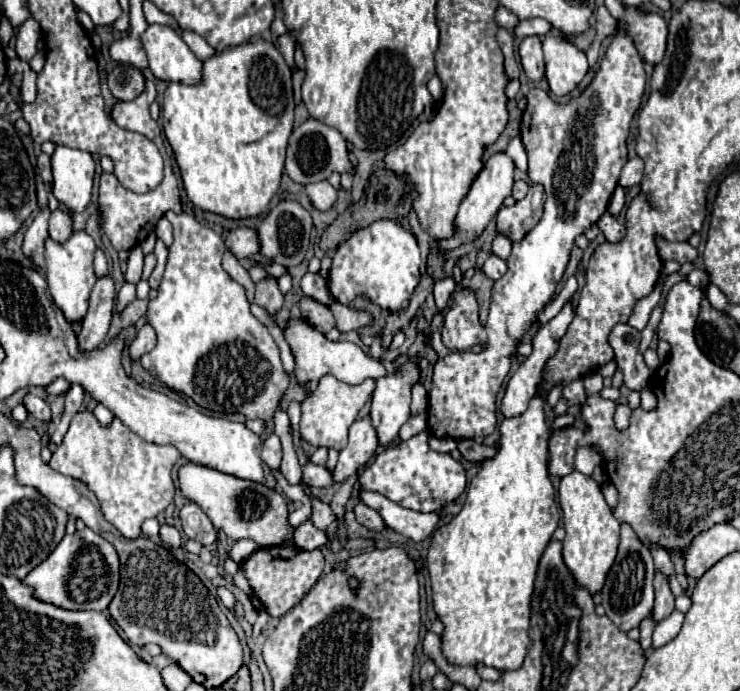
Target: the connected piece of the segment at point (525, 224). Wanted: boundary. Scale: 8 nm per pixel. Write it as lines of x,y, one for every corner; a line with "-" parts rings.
532,184
526,198
518,200
510,208
500,208
498,212
498,232
506,234
510,240
520,240
538,220
544,208
544,188

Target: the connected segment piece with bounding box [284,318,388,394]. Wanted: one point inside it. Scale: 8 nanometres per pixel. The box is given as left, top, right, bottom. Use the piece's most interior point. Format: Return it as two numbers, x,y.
315,355

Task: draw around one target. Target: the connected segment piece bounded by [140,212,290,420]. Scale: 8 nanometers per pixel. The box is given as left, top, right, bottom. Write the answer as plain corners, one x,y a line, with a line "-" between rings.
166,212
164,214
172,226
174,226
174,244
170,246
168,250
168,264
166,264
166,270
164,270
164,278
160,282
160,288
158,288
158,296
154,300
150,300
148,304
148,322
152,324
152,328
156,330
156,336
158,336
158,344
152,352
144,354
140,364
154,376
158,378
160,382
164,382
168,388
172,390
178,390
186,396
190,396
198,406
206,408
206,410
212,410
212,412
222,412
222,414
230,414
230,412
240,412
246,416
246,420
272,420
274,418
274,412
278,408
278,404
282,402
282,398
286,396
286,390
290,386
290,376
284,372
284,366
280,362
280,350
278,350
278,344
274,342
274,338
270,336
270,332
266,330
264,324
260,324
252,312
250,312
250,302
246,298
246,288
242,284
238,284
236,280
230,278
230,274
222,268
222,254
226,250
224,246
224,240
222,236
218,236
214,230
202,226
196,222
196,218
190,218
186,214
174,214
174,212

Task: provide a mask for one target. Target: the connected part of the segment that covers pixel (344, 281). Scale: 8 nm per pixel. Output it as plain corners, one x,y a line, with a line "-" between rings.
378,220
368,228
354,232
344,244
340,244
332,268
330,268
330,292
342,302
350,304
356,296
364,294
372,302
392,312
404,310
414,288
420,282
420,250
414,234
398,222

